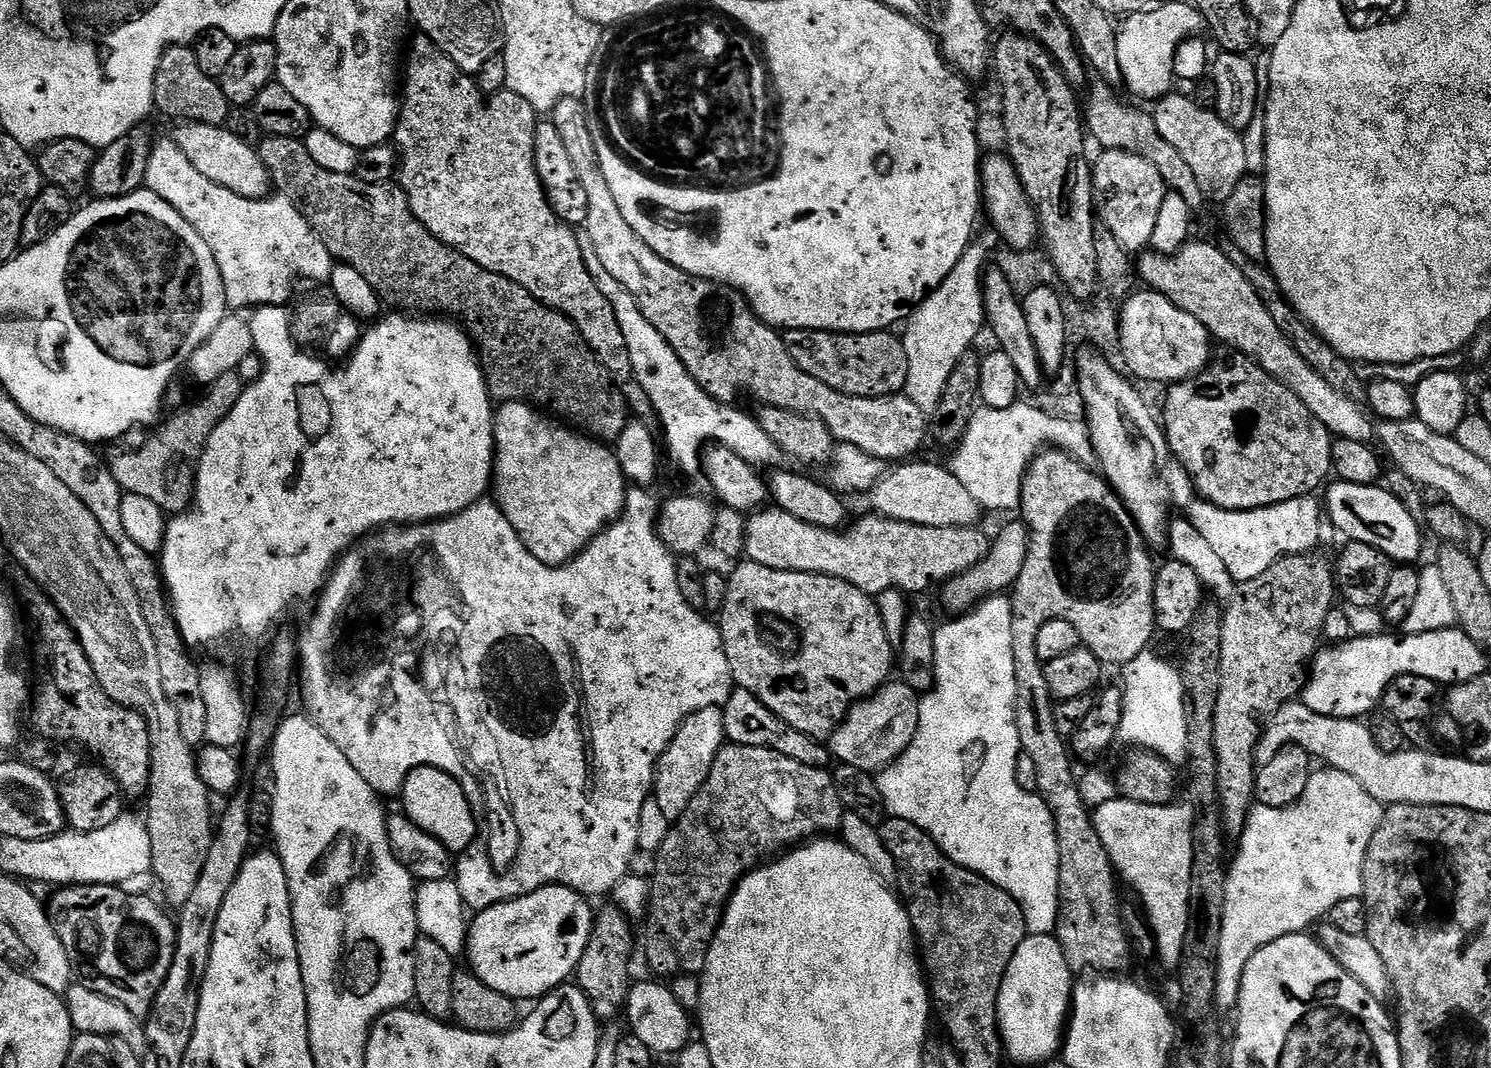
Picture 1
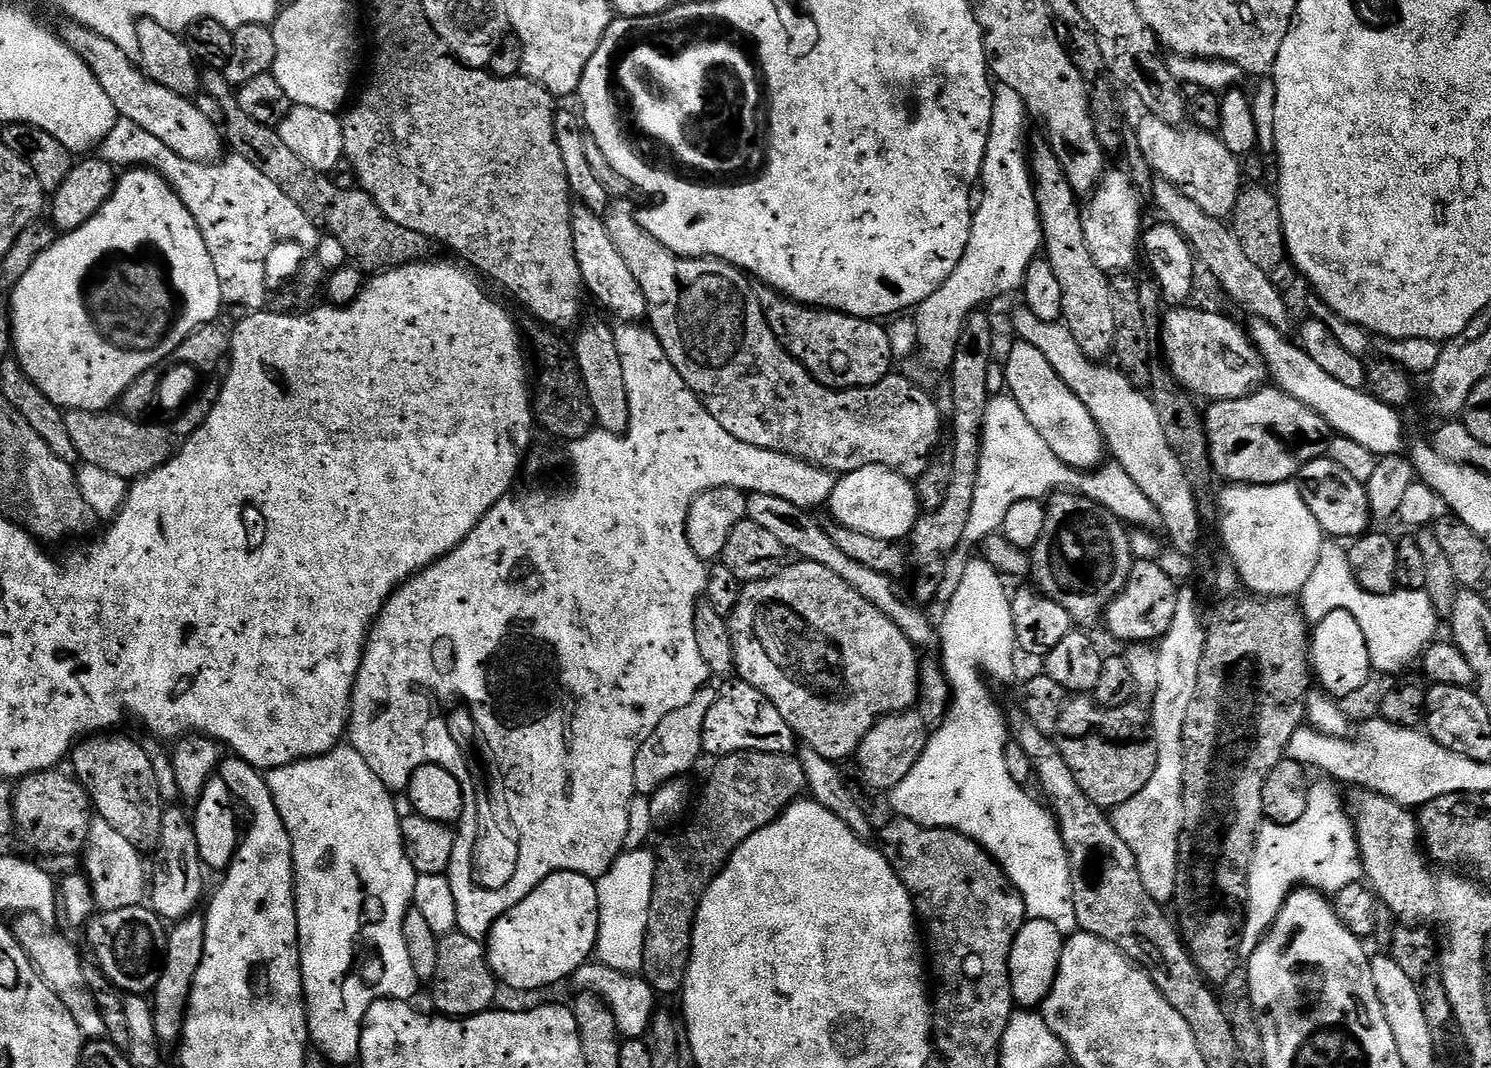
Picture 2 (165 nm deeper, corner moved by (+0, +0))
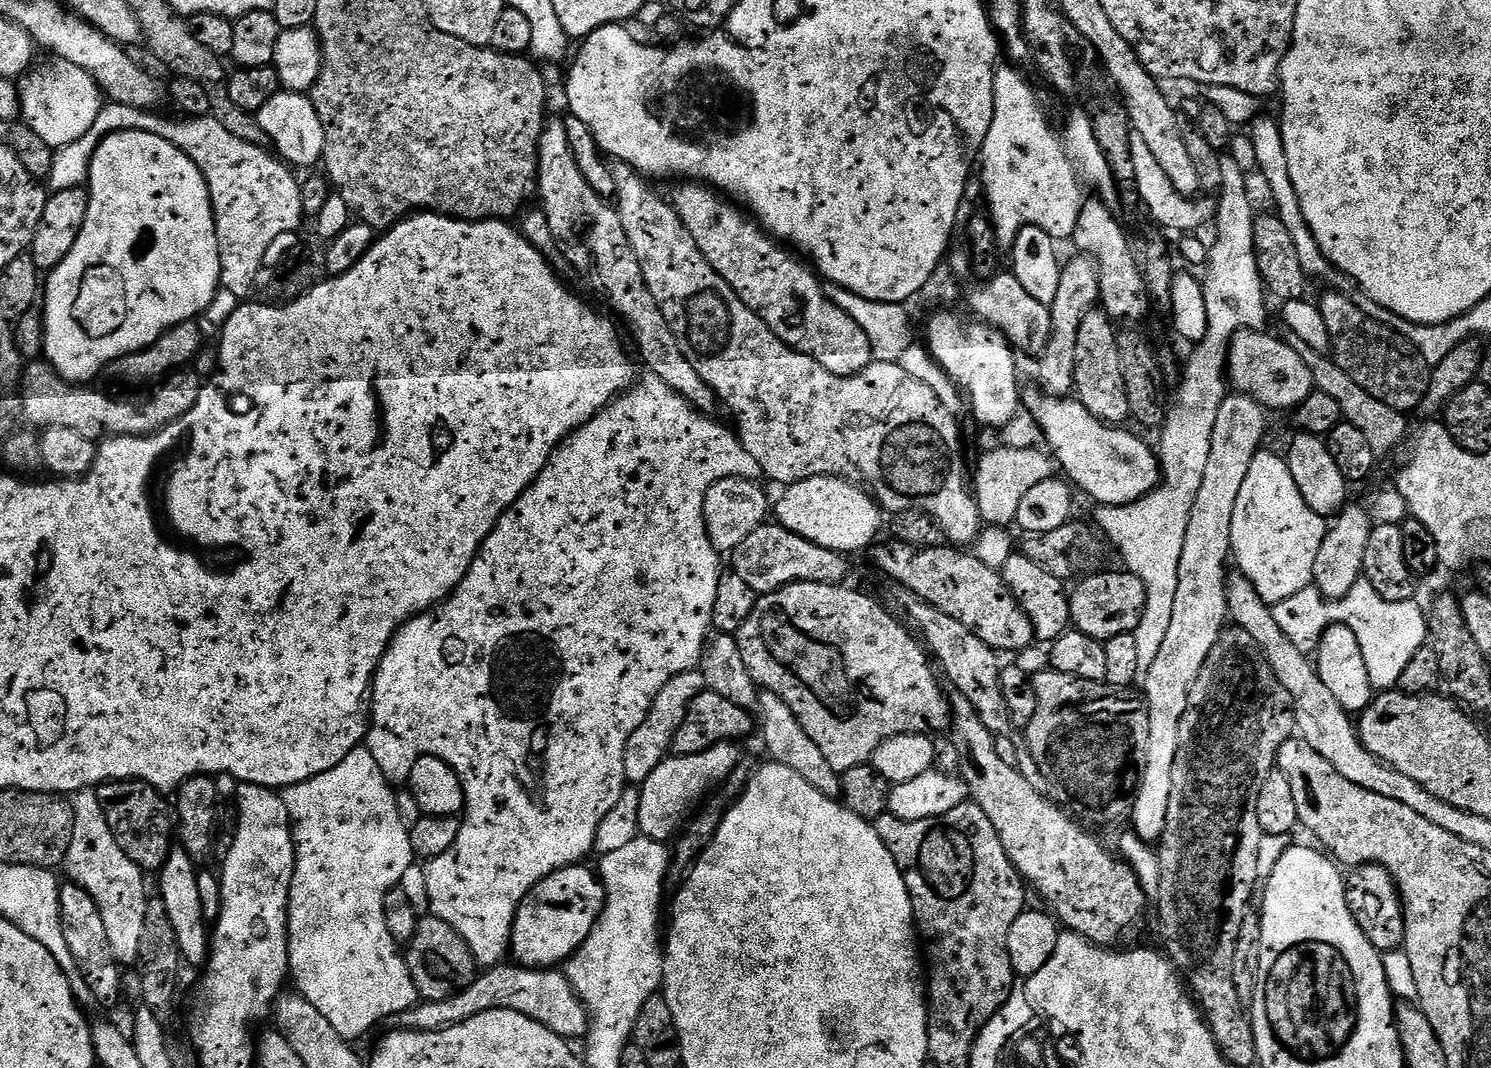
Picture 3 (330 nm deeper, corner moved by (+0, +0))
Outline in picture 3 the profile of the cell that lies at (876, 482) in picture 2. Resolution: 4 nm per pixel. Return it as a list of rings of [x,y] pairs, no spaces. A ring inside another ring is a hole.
[[[819,476],[787,485],[781,492],[784,493],[780,501],[774,504],[775,523],[818,546],[853,554],[864,547],[867,549],[877,539],[875,536],[880,532],[882,509],[859,484],[839,480],[837,476]]]

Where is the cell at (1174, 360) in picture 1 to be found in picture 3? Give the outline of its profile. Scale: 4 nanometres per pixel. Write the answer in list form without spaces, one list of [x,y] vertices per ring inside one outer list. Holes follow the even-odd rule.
[[[1243,331],[1237,333],[1228,348],[1227,379],[1237,392],[1253,396],[1265,409],[1300,407],[1314,390],[1312,371],[1302,358],[1292,349],[1291,343],[1279,340],[1276,336],[1267,336],[1267,331]]]

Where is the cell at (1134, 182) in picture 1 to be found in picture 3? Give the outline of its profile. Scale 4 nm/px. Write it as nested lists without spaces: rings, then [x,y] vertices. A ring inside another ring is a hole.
[[[1083,254],[1075,257],[1060,269],[1060,285],[1058,298],[1051,304],[1052,310],[1052,341],[1038,357],[1040,364],[1039,387],[1047,395],[1067,397],[1073,391],[1076,379],[1076,351],[1078,350],[1078,326],[1082,326],[1082,318],[1097,307],[1100,298],[1100,269],[1095,260]]]

